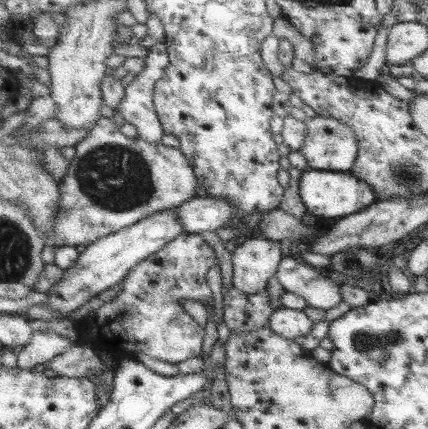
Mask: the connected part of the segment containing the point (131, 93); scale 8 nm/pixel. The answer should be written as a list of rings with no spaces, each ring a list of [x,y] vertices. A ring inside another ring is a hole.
[[[157,42],[150,48],[150,53],[146,61],[146,69],[136,77],[136,79],[127,86],[127,96],[122,102],[118,113],[125,118],[125,121],[135,125],[138,128],[138,136],[142,139],[148,139],[150,143],[162,142],[166,137],[167,131],[161,116],[158,113],[155,95],[158,82],[164,79],[170,65],[170,50],[165,42]]]

